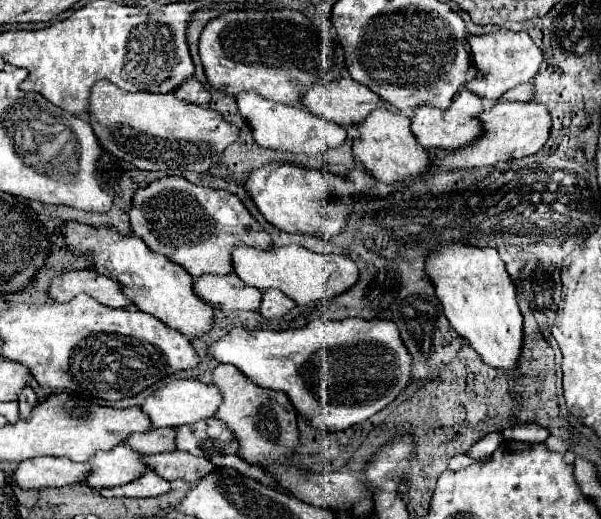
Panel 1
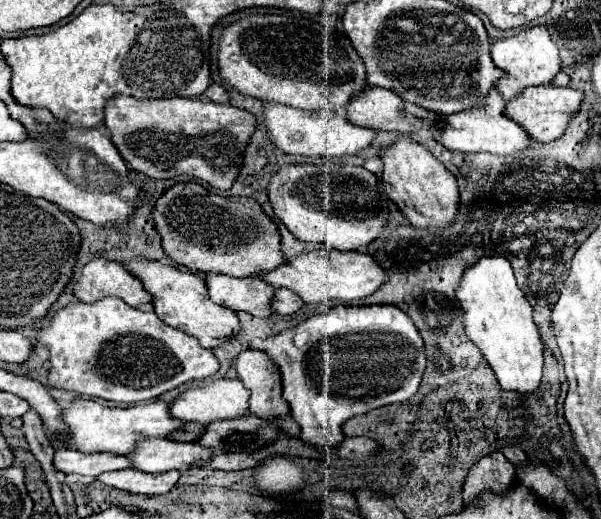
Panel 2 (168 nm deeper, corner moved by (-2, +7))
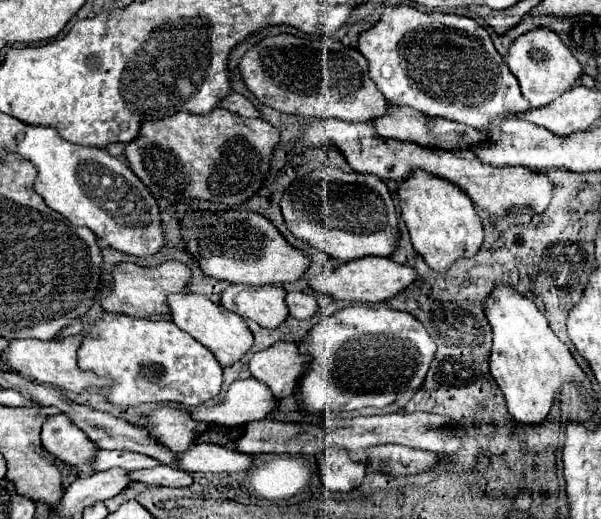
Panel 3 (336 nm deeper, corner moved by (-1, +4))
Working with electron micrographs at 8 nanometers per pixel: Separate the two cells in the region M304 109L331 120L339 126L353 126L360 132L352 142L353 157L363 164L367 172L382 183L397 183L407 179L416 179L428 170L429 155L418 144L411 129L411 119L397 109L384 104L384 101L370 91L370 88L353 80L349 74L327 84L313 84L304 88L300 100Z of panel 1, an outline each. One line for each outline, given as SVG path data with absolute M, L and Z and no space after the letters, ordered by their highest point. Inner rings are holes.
M349 74L327 84L313 84L305 87L300 103L304 109L308 109L310 112L318 114L318 116L326 120L331 120L331 122L335 122L342 127L361 123L361 120L365 119L365 116L369 115L370 111L384 106L384 101L378 94L370 91L370 88L360 84L358 81L353 80Z
M384 104L383 107L375 108L370 114L351 126L360 132L358 138L352 142L353 157L356 162L363 164L367 172L382 183L397 183L407 179L416 179L428 170L429 155L421 144L418 144L411 129L411 119L397 109Z

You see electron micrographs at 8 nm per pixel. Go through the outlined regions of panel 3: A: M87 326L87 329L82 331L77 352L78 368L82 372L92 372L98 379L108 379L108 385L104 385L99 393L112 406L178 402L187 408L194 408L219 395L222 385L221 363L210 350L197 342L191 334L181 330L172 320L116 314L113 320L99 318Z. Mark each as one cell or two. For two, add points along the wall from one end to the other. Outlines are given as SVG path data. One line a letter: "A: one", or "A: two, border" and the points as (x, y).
A: one

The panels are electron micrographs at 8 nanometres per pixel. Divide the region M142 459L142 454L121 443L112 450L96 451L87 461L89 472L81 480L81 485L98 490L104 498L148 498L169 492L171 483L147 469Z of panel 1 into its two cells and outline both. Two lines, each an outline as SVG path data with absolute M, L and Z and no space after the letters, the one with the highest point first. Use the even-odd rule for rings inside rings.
M121 443L112 450L96 451L87 461L89 472L81 485L99 491L129 484L147 472L142 459L142 454Z
M147 469L137 480L115 488L103 488L99 493L104 498L148 498L169 492L171 483Z

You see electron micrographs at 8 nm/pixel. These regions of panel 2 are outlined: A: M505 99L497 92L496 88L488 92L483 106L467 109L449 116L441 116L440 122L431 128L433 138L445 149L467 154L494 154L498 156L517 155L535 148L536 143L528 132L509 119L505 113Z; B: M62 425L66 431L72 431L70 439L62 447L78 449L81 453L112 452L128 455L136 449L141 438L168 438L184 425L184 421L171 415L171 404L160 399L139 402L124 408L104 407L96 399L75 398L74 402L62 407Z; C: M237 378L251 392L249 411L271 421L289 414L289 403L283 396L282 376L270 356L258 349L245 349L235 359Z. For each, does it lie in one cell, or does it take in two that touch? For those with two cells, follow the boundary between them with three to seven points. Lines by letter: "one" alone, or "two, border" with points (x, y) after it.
A: one
B: one
C: one

